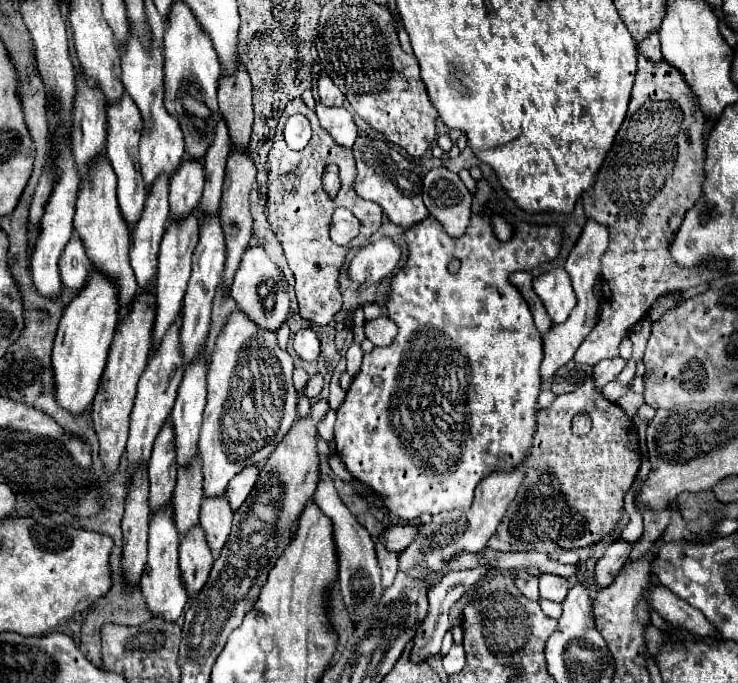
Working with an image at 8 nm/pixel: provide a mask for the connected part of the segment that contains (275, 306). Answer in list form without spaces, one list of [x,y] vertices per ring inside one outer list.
[[[250,247],[244,253],[244,259],[236,271],[236,279],[230,287],[230,295],[236,301],[236,307],[248,315],[260,329],[276,333],[288,319],[288,291],[280,269],[270,261],[262,247]]]

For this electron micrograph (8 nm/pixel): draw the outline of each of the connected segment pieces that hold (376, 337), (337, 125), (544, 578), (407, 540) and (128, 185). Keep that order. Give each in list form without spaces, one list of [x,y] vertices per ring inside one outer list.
[[[378,317],[374,321],[366,321],[364,325],[366,337],[376,345],[376,347],[384,347],[390,345],[392,339],[396,337],[396,325],[388,319],[388,317]]]
[[[316,103],[316,115],[320,125],[334,137],[338,145],[352,147],[356,141],[356,125],[352,113],[346,107],[330,107],[324,103]]]
[[[542,573],[540,575],[540,597],[550,599],[556,603],[562,603],[566,593],[568,593],[568,581],[564,577],[552,575],[552,573]]]
[[[416,521],[412,525],[406,525],[406,527],[388,527],[388,529],[384,529],[386,531],[386,549],[404,551],[416,539],[418,527],[420,527],[420,521]]]
[[[124,93],[124,99],[112,111],[106,111],[108,115],[108,151],[106,159],[112,163],[112,169],[118,177],[118,207],[122,211],[122,217],[128,225],[136,225],[140,221],[140,215],[144,211],[146,191],[140,175],[140,161],[138,161],[138,147],[140,147],[140,135],[142,135],[142,115],[136,103],[128,93]]]

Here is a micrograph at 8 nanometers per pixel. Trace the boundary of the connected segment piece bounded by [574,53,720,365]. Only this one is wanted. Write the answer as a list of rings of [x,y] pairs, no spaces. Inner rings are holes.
[[[638,53],[638,73],[636,83],[630,97],[630,107],[626,119],[614,139],[612,149],[608,151],[600,171],[596,173],[596,183],[582,193],[584,213],[588,219],[602,223],[610,233],[608,249],[602,257],[602,297],[600,299],[600,317],[590,335],[582,341],[582,347],[576,351],[576,363],[596,365],[604,359],[618,357],[620,341],[630,333],[630,329],[642,321],[650,307],[658,301],[658,297],[674,293],[674,291],[688,291],[700,285],[710,283],[712,279],[720,277],[716,271],[684,271],[668,259],[668,243],[672,241],[674,231],[680,227],[684,213],[696,205],[702,195],[702,181],[704,181],[704,133],[706,133],[706,117],[700,109],[700,101],[696,93],[684,81],[684,75],[670,65],[668,61],[650,61],[642,53]]]

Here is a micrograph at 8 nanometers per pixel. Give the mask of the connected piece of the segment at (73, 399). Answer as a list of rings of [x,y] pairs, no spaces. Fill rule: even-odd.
[[[96,271],[88,279],[86,291],[80,291],[76,299],[64,307],[64,315],[58,325],[58,335],[52,349],[52,371],[54,371],[54,399],[60,407],[72,415],[82,415],[92,405],[98,391],[100,379],[106,369],[108,349],[118,327],[118,307],[116,293]]]

